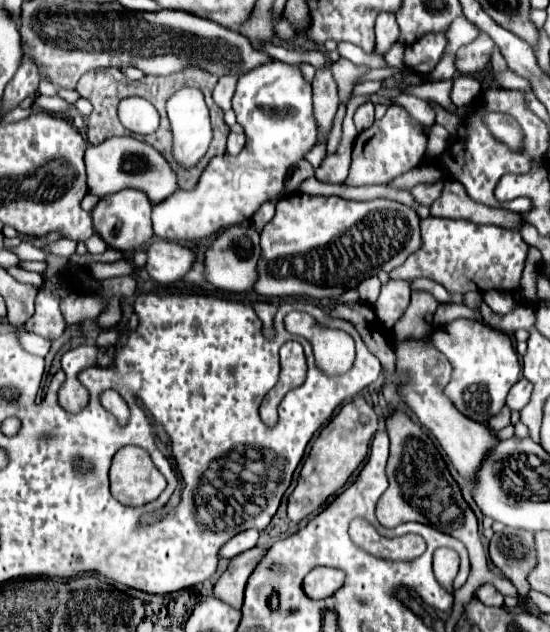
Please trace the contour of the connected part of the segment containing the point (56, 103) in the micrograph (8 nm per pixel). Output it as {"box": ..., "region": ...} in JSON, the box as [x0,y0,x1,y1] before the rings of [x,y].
{"box":[33,96,69,114],"region":[[[37,96],[37,98],[33,100],[33,104],[39,106],[39,108],[43,108],[43,110],[47,110],[47,112],[55,112],[55,114],[61,114],[61,112],[65,112],[65,110],[69,108],[69,104],[67,104],[65,100],[61,100],[59,96],[55,96],[55,98]]]}

